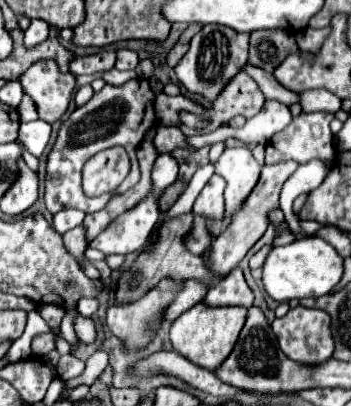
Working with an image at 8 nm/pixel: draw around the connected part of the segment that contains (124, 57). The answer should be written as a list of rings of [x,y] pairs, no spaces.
[[[120,49],[116,55],[118,55],[116,69],[120,69],[120,71],[136,69],[136,65],[138,65],[138,53],[136,53],[136,51],[130,51],[130,49]]]

